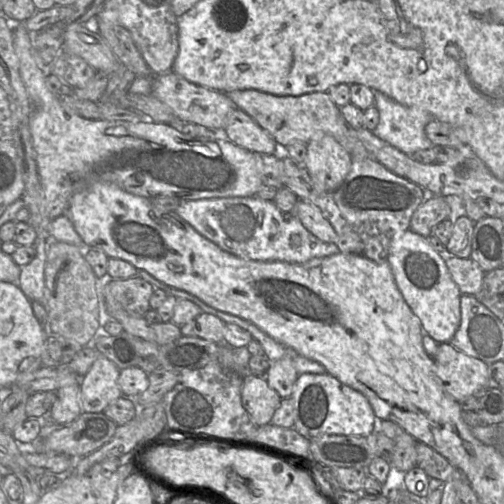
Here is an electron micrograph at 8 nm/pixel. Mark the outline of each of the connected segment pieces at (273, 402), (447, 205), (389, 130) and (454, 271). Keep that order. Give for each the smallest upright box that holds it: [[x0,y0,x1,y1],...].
[[241,374,281,426],[409,196,463,237],[373,90,434,155],[445,256,485,296]]

